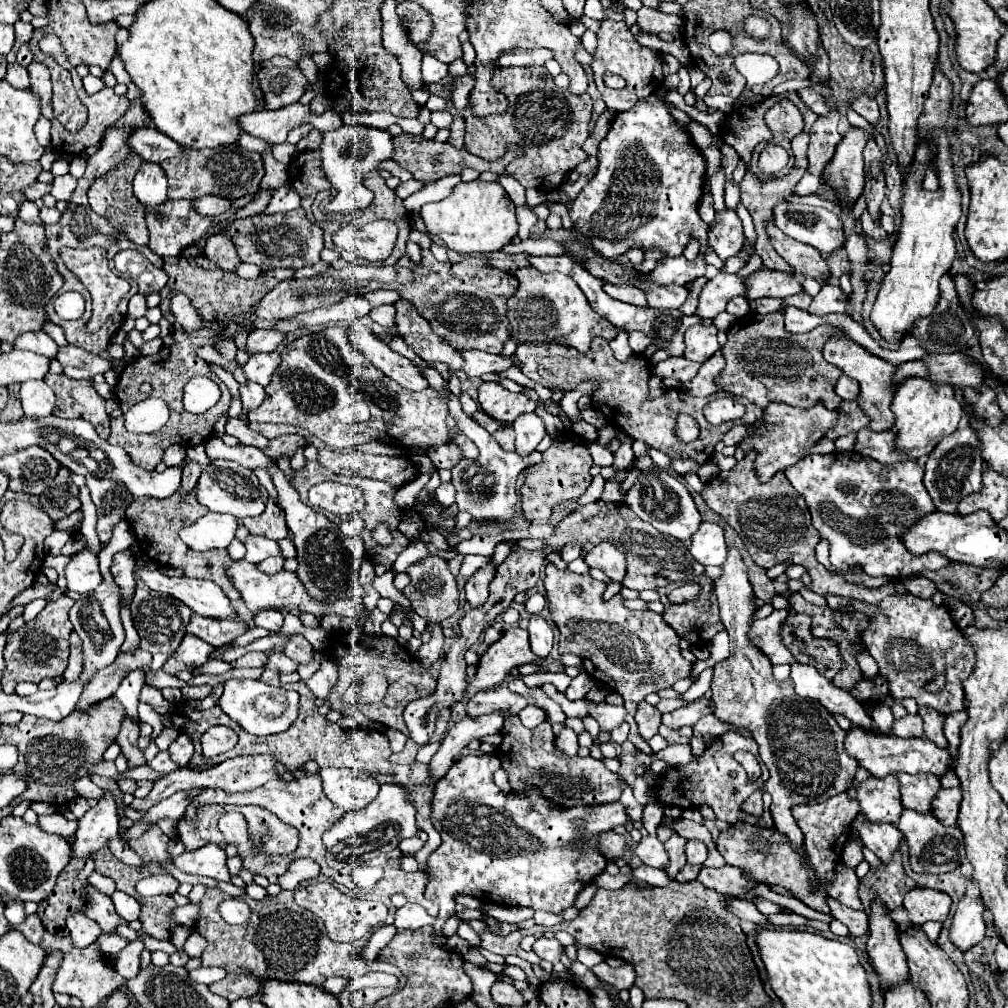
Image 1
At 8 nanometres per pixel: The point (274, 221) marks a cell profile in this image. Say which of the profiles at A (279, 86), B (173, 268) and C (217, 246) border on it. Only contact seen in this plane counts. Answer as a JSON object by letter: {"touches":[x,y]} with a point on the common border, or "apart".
{"A":"apart","B":{"touches":[279,267]},"C":{"touches":[233,244]}}

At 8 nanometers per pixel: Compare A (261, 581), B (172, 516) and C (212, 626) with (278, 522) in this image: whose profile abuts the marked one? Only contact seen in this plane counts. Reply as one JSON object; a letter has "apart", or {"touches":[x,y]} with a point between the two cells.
{"A":"apart","B":"apart","C":"apart"}

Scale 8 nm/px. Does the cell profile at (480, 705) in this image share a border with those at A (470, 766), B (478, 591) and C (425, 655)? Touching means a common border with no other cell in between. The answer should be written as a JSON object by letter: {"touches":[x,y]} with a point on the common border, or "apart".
{"A":"apart","B":"apart","C":"apart"}

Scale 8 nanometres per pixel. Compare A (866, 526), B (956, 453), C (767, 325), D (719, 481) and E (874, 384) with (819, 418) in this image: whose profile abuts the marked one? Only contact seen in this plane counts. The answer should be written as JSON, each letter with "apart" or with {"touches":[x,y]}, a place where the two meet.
{"A":{"touches":[796,462]},"B":"apart","C":{"touches":[802,408]},"D":{"touches":[755,469]},"E":"apart"}

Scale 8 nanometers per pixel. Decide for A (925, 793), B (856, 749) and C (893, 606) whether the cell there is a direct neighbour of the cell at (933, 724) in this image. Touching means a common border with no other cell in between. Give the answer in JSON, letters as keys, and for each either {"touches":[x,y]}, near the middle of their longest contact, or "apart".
{"A":"apart","B":{"touches":[935,743]},"C":{"touches":[939,711]}}

